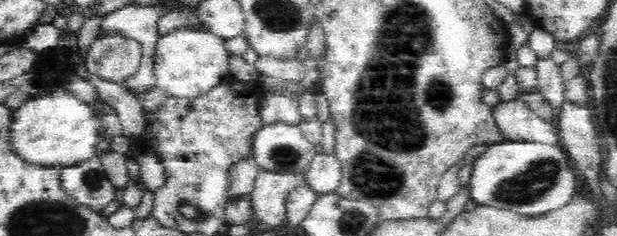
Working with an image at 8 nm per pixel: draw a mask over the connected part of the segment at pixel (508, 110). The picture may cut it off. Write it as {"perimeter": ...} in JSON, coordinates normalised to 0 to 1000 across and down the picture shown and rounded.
{"perimeter":[[[849,428],[810,432],[799,470],[804,525],[822,593],[906,614],[903,530],[870,496]]]}

